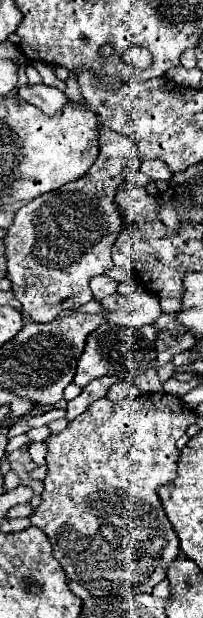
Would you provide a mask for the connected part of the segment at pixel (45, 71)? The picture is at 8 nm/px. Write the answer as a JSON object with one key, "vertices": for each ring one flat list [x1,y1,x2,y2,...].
{"vertices":[[34,61,33,66,40,74,40,77,42,77,44,83,48,83,48,85,56,85,60,91,65,91,66,82,60,81,60,79,54,77,54,70,51,64,44,63,43,61]]}

